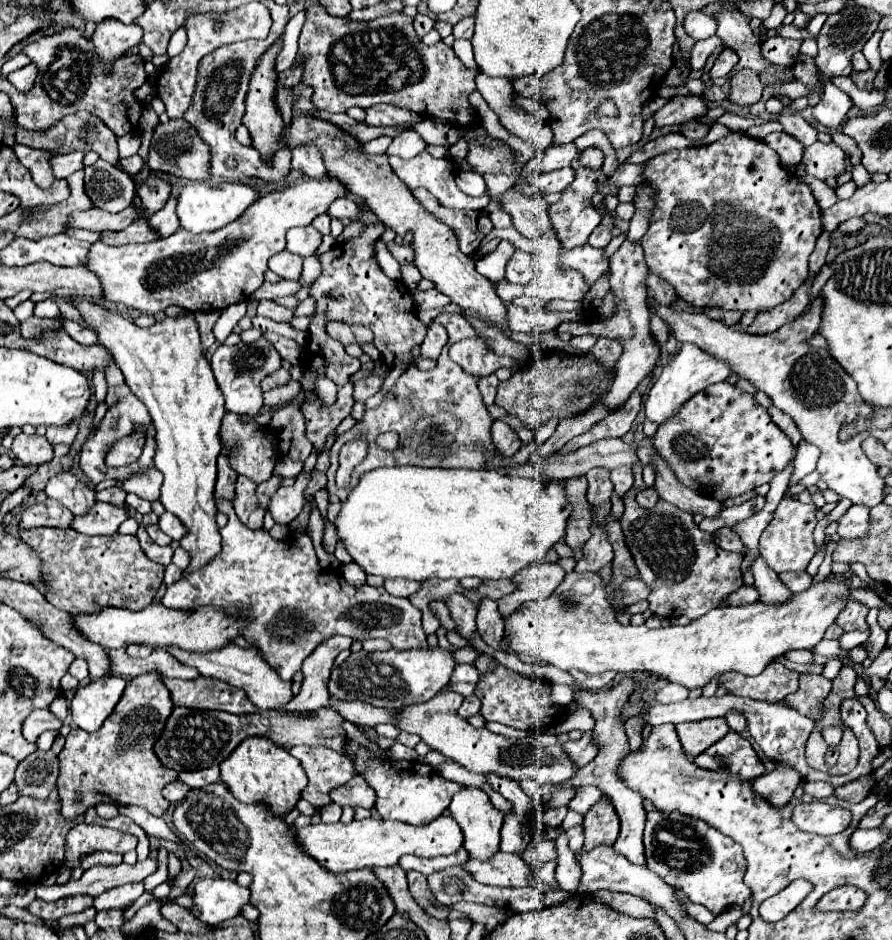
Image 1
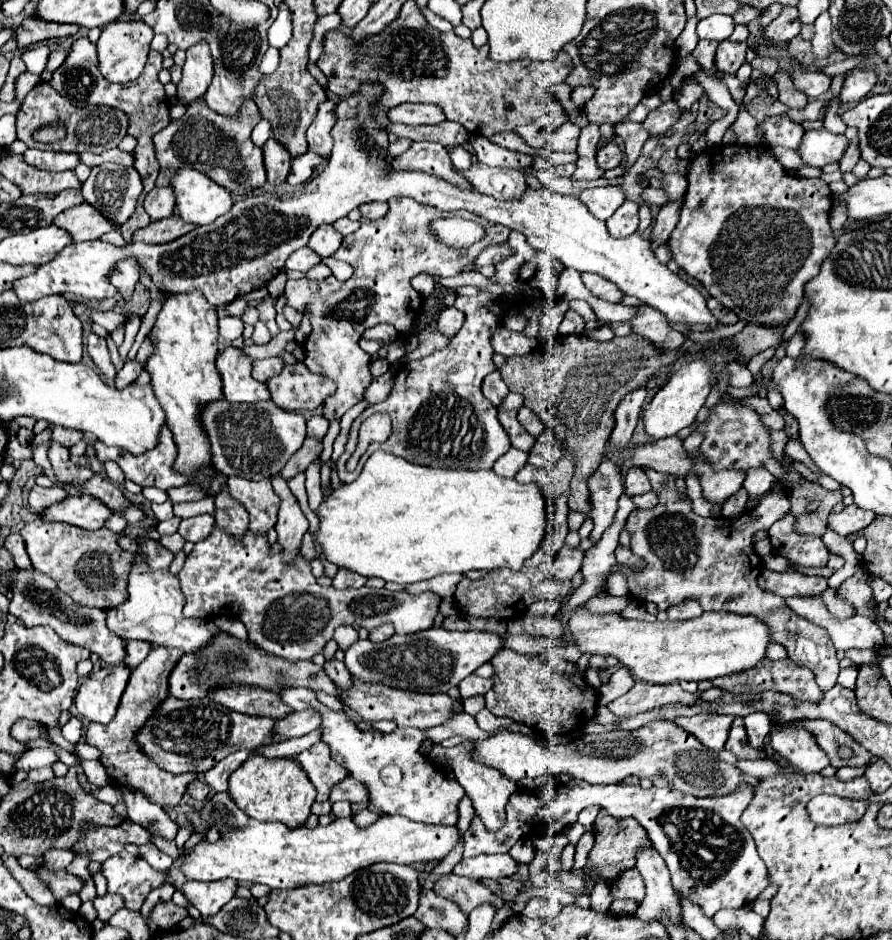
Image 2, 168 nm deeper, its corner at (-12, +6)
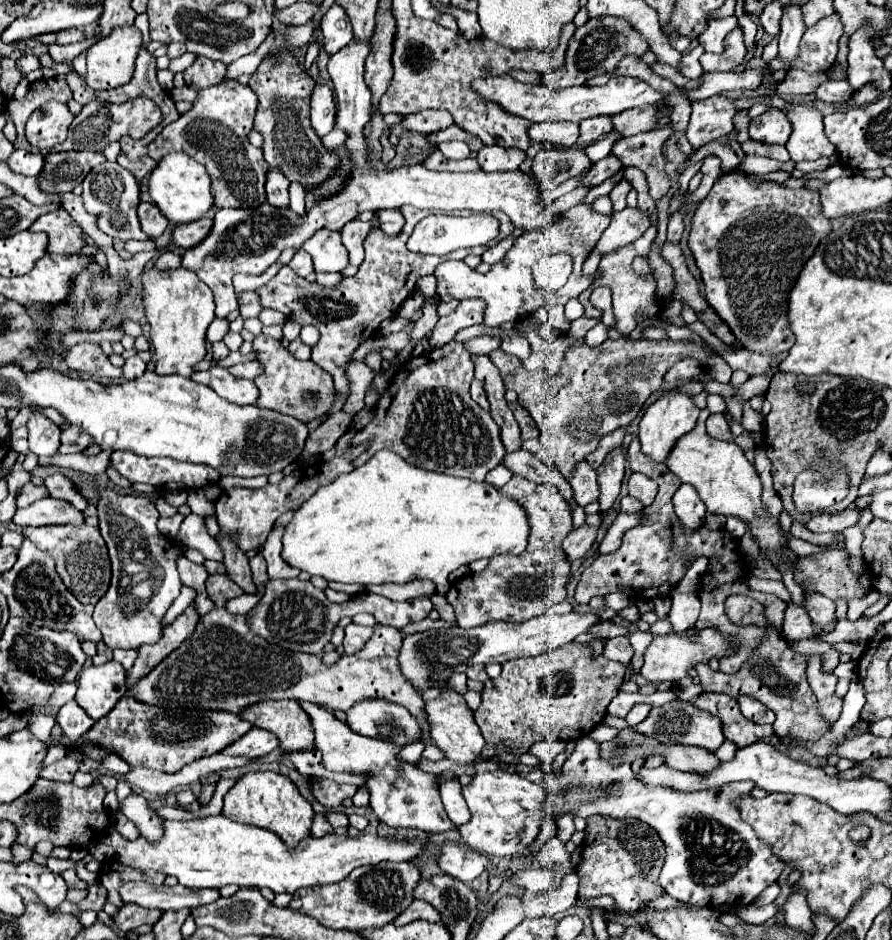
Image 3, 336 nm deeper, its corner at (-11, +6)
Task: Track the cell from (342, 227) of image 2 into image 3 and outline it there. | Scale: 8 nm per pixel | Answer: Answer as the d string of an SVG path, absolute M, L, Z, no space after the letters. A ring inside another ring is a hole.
M351 220L343 226L343 244L349 250L349 258L353 266L359 266L363 262L363 242L367 234L375 228L373 222L361 222L361 220Z

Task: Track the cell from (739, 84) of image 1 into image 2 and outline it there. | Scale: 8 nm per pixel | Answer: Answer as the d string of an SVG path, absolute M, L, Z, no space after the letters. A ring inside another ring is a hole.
M756 56L752 60L752 68L760 70L764 76L774 76L776 74L776 62L772 58L760 58L760 56Z

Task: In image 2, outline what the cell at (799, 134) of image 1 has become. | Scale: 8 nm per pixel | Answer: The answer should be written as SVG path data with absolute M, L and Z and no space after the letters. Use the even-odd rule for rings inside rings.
M788 70L776 72L774 78L778 80L778 90L780 90L780 98L778 98L778 100L780 100L782 104L786 104L788 108L798 108L798 110L808 104L808 98L792 86L790 72L788 72Z

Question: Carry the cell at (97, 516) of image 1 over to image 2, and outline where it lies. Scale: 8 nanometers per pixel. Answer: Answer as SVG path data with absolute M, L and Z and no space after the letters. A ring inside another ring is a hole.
M70 496L64 502L50 506L44 512L46 520L74 524L86 530L100 530L110 516L112 516L112 510L92 496L82 496L82 498Z

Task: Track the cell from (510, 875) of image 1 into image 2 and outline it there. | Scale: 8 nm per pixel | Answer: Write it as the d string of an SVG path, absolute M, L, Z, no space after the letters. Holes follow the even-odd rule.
M480 854L454 866L454 874L466 878L510 878L518 872L518 862L510 854Z

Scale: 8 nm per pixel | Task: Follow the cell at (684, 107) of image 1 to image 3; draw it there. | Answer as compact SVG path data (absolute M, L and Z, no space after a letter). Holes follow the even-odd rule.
M645 106L645 108L631 108L619 114L611 116L613 130L623 136L633 136L639 132L647 132L657 126L657 108Z

